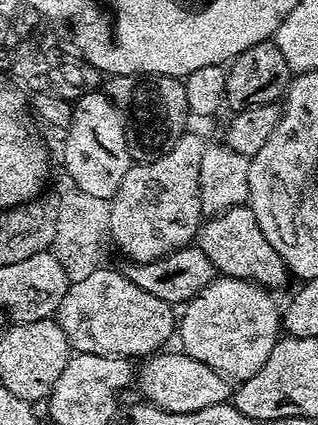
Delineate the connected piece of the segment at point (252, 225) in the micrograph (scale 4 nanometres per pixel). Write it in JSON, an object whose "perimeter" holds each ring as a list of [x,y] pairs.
{"perimeter":[[[250,206],[226,208],[224,212],[204,219],[197,237],[197,246],[213,262],[216,273],[242,280],[252,280],[262,288],[276,290],[289,280],[287,263],[269,246],[269,238],[261,234],[261,226],[257,222],[257,214],[253,214]]]}

